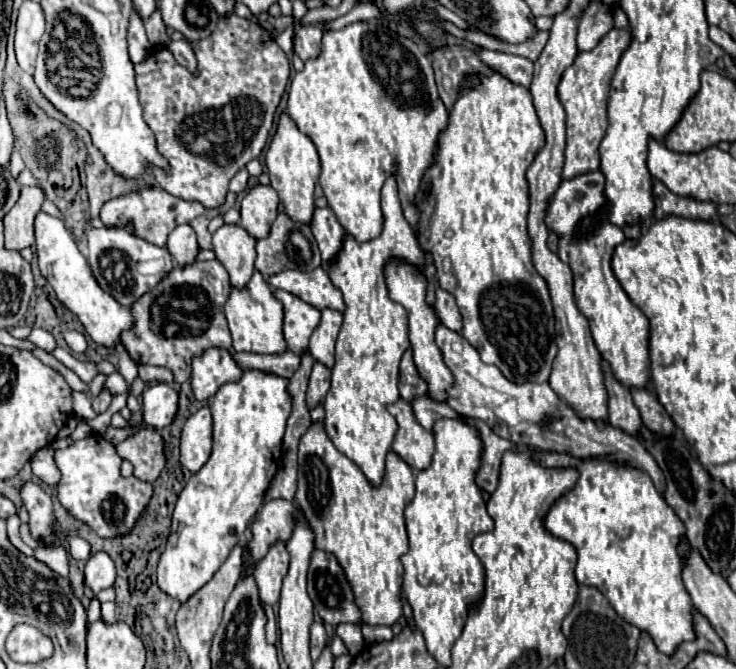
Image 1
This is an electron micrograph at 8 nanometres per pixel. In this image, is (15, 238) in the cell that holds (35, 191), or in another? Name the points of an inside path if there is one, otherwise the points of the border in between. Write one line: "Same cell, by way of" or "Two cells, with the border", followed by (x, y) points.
Same cell, by way of (21, 216)

